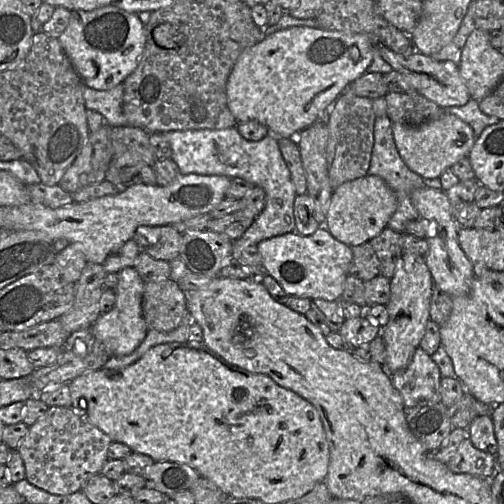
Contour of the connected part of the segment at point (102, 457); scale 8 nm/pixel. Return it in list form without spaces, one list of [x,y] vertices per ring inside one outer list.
[[[51,406],[29,427],[17,450],[23,459],[28,482],[50,494],[68,495],[81,490],[90,478],[100,474],[108,460],[111,442],[106,433],[71,407]]]

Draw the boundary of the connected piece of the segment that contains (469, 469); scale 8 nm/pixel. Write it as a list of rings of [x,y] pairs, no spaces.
[[[467,437],[447,463],[454,473],[466,473],[490,480],[498,470],[496,456],[477,449]]]

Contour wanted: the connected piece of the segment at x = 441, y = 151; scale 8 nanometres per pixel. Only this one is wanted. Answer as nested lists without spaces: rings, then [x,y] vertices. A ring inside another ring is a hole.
[[[443,113],[420,125],[395,122],[392,127],[395,145],[404,163],[410,170],[428,179],[439,178],[459,159],[468,157],[476,141],[471,126],[450,113]]]

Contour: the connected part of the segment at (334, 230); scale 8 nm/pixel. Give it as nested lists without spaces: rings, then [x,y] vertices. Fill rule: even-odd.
[[[367,174],[333,190],[326,220],[320,225],[324,225],[340,242],[356,246],[369,242],[388,227],[397,206],[396,195],[388,184],[379,176]]]

